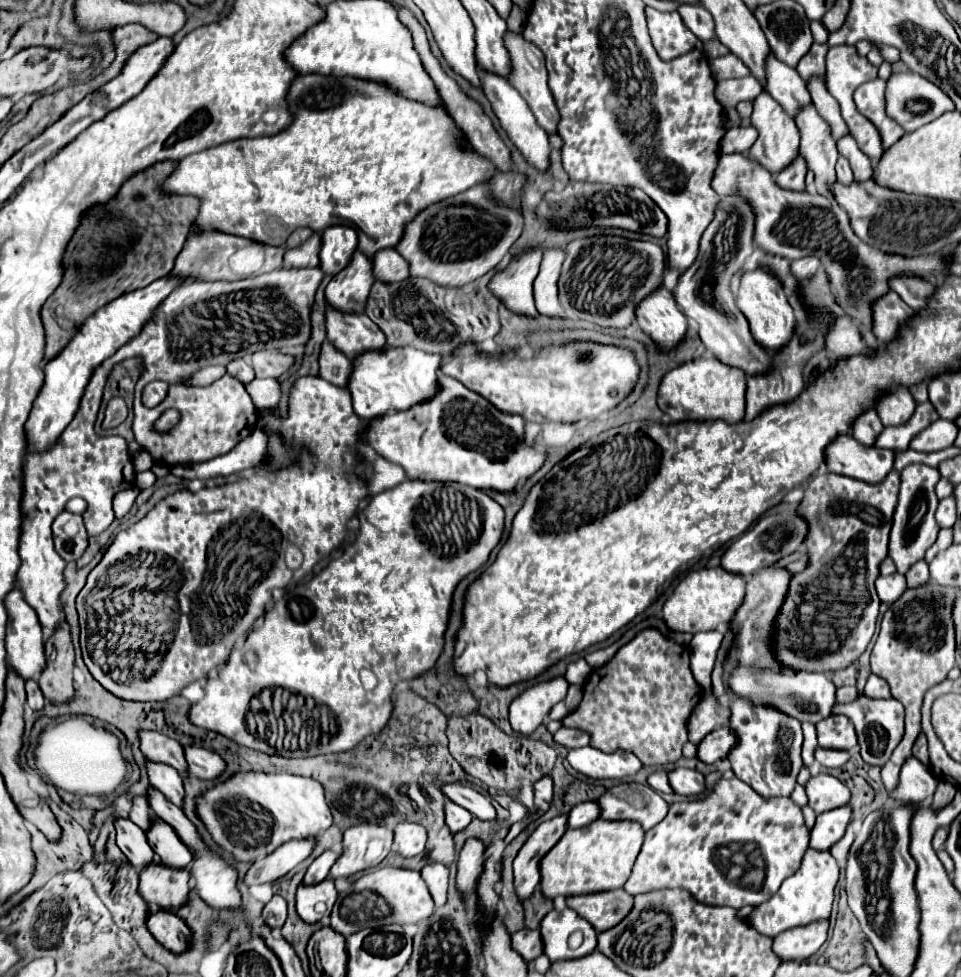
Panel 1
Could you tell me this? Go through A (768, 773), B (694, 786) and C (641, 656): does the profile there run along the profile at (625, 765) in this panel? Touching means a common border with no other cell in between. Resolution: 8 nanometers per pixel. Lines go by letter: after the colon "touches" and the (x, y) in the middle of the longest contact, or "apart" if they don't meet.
A: apart
B: apart
C: touches (618, 750)

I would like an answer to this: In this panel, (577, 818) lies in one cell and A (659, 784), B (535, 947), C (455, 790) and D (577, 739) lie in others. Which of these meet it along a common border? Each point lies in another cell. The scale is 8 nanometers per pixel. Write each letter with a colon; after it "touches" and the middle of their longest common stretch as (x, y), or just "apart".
A: apart
B: apart
C: apart
D: apart

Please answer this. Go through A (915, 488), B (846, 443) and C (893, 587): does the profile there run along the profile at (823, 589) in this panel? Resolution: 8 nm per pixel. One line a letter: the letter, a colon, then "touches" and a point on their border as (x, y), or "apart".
A: touches (894, 512)
B: touches (856, 478)
C: touches (876, 590)

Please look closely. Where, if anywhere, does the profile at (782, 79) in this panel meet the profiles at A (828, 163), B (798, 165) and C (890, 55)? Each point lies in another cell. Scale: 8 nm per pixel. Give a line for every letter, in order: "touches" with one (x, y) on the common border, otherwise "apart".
A: touches (801, 107)
B: apart
C: apart

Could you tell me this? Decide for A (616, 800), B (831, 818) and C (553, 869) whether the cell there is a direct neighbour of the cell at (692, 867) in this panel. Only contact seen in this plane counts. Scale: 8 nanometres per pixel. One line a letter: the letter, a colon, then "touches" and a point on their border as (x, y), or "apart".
A: touches (661, 819)
B: touches (809, 838)
C: touches (635, 859)

